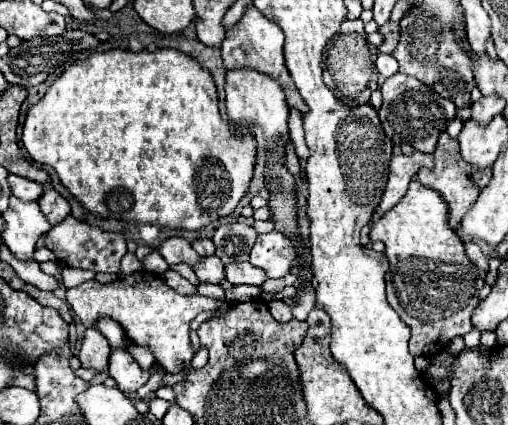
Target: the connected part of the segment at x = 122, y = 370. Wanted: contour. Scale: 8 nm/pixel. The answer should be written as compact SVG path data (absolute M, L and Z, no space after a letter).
M112 348L110 370L108 372L116 380L118 388L124 394L134 394L140 386L144 386L148 382L148 378L154 372L164 372L164 370L158 364L152 366L150 370L142 370L126 348Z

